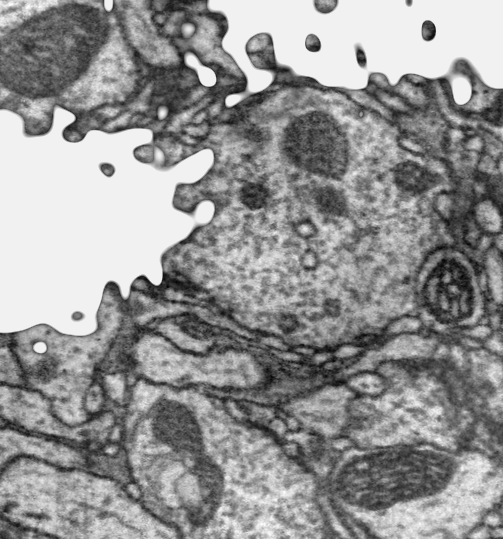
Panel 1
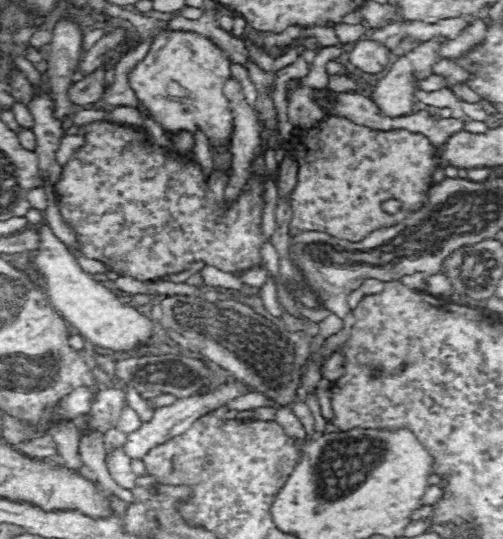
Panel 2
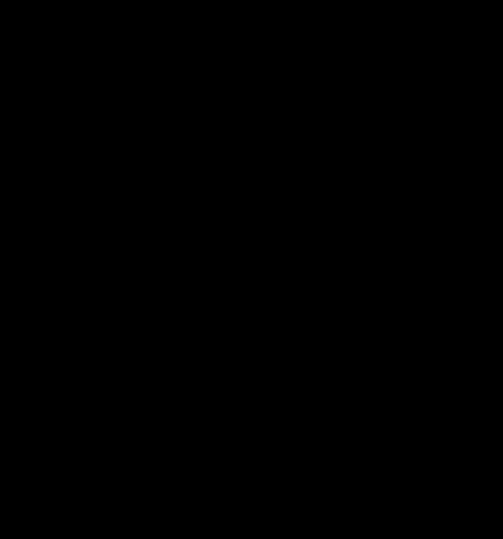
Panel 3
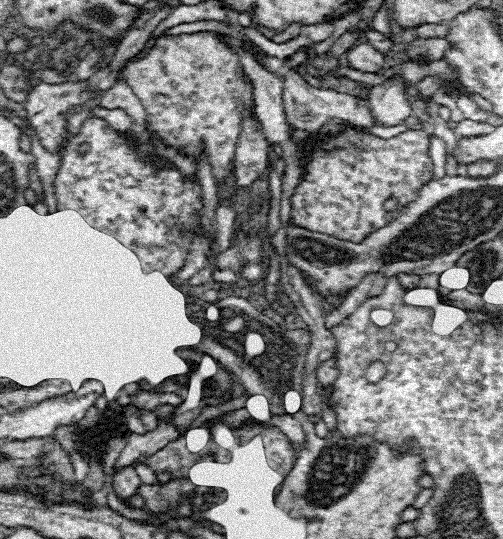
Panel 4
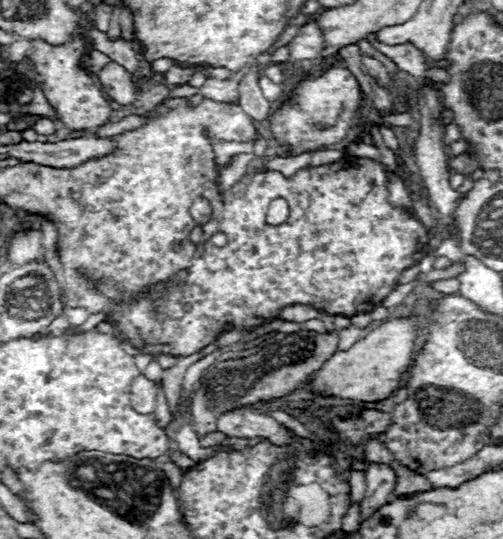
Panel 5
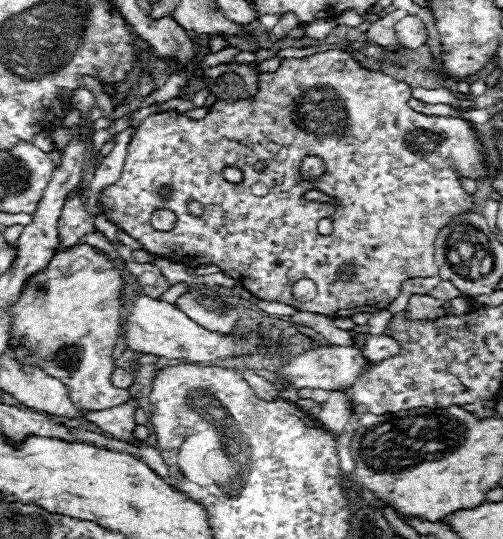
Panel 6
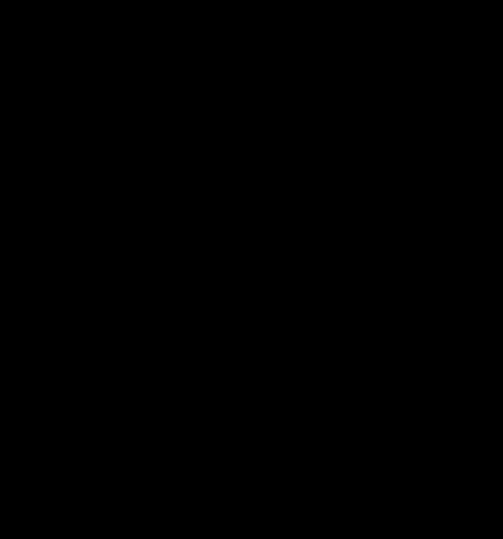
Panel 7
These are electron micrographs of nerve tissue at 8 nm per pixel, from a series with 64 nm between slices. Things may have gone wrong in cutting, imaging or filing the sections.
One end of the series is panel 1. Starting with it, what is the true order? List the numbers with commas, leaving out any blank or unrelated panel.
1, 6, 5, 2, 4

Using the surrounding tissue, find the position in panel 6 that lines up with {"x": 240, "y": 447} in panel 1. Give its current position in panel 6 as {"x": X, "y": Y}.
{"x": 263, "y": 417}

